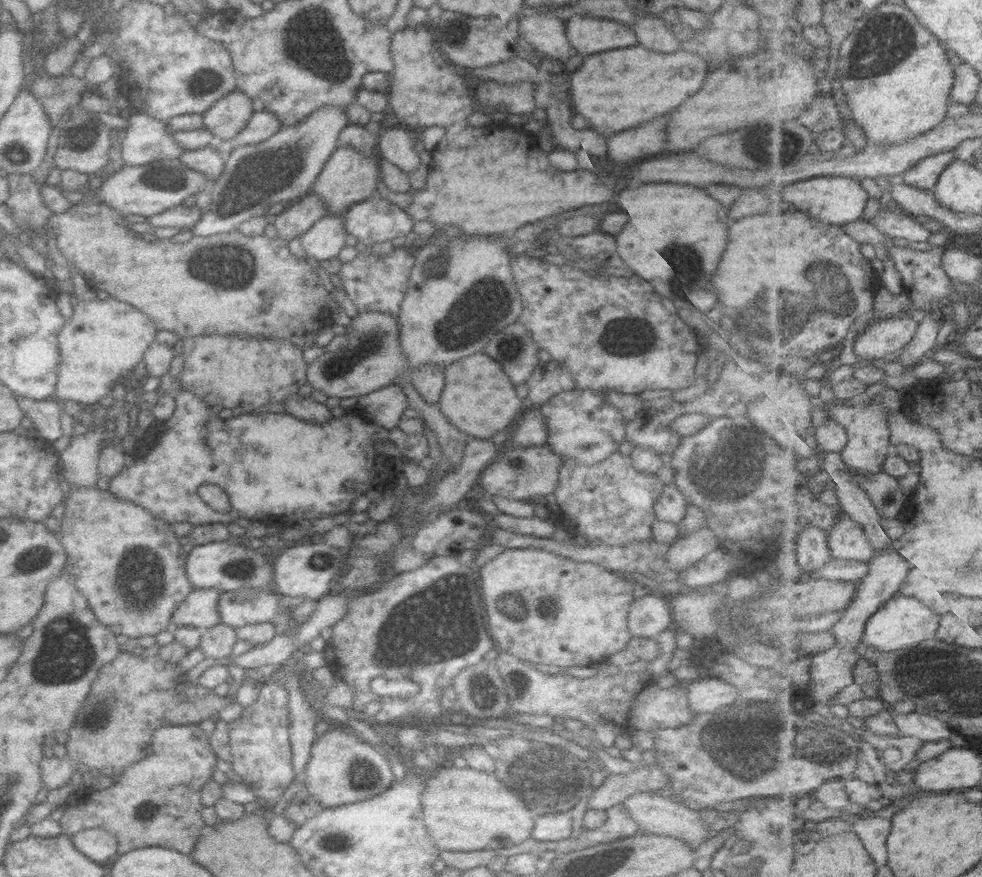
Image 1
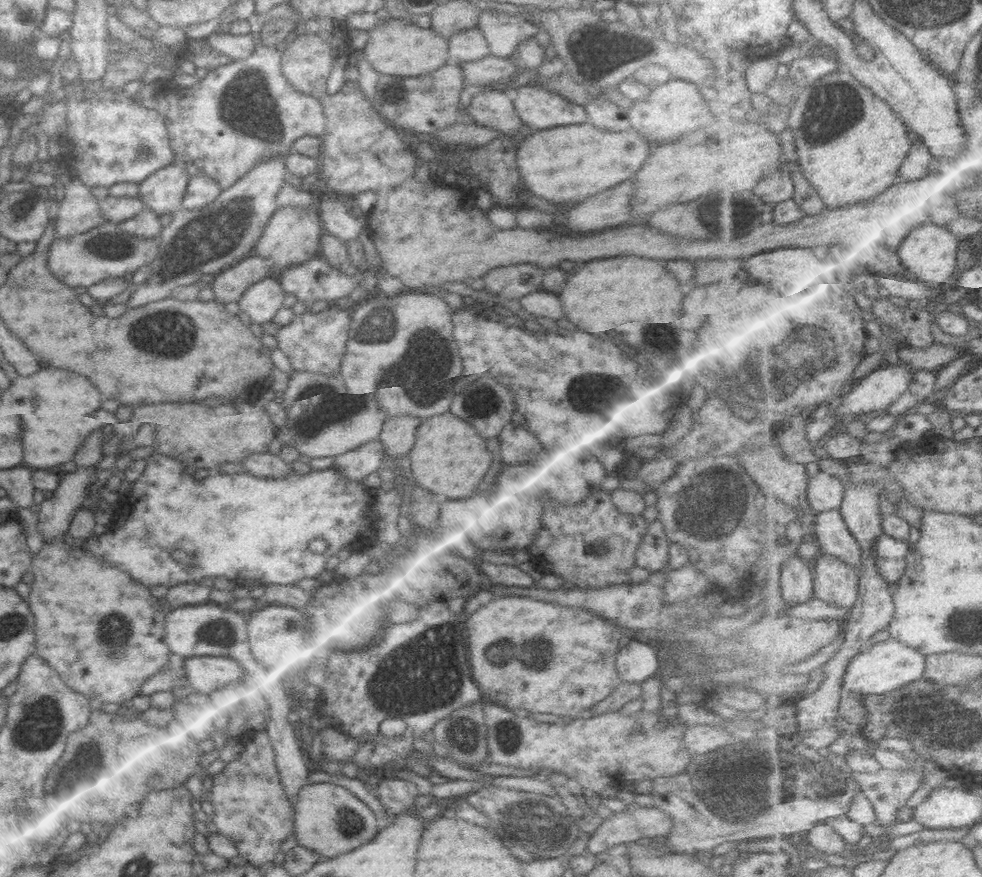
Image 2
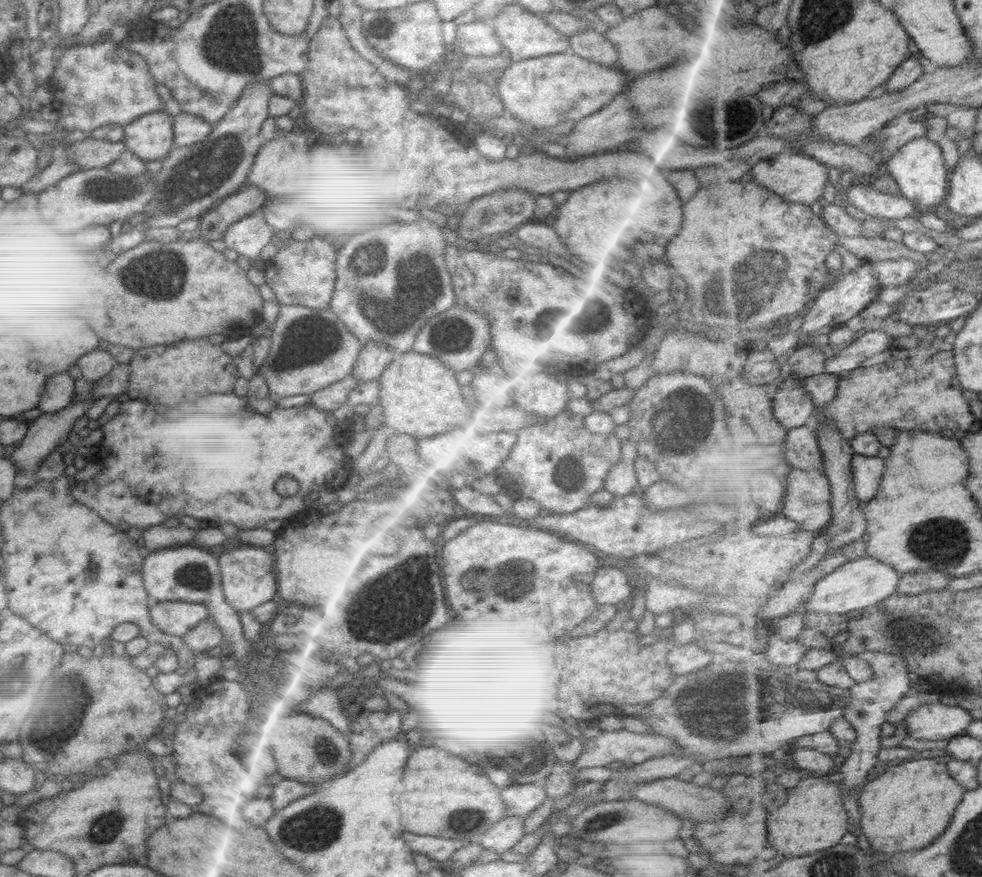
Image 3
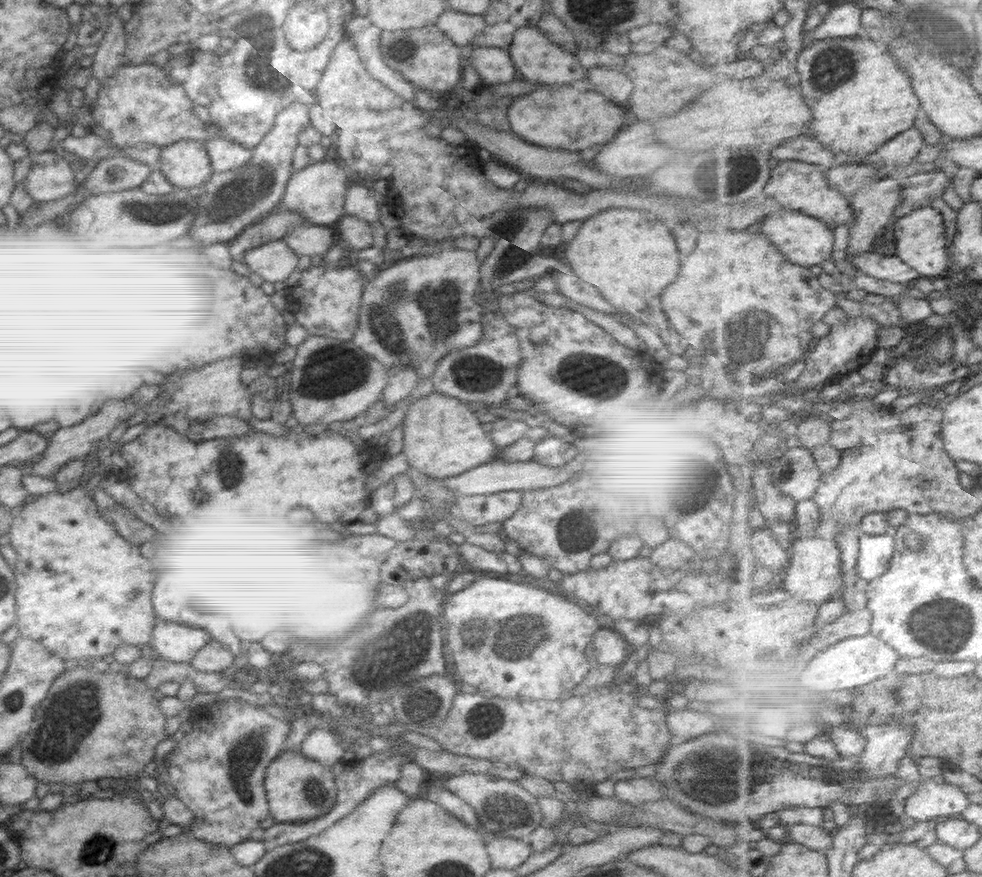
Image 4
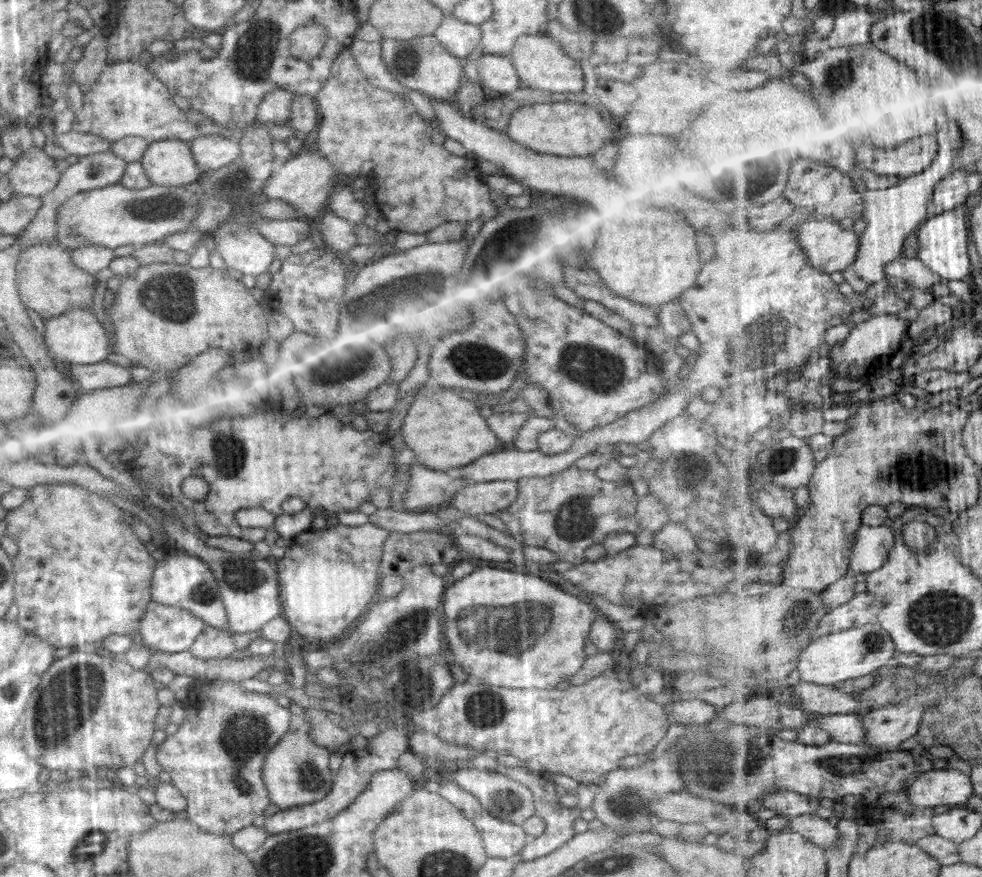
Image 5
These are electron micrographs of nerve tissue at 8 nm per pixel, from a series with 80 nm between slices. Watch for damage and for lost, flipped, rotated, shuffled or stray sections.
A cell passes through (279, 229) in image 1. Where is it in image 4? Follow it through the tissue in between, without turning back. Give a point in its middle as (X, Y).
(272, 227)

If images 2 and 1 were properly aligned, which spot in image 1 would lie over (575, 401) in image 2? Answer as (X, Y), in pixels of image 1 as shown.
(608, 346)

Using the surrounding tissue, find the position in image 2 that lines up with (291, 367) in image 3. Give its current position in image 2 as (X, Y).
(324, 426)

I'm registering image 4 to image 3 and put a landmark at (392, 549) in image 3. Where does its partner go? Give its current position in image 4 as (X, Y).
(393, 600)

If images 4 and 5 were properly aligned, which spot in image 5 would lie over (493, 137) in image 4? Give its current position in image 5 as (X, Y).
(496, 147)

